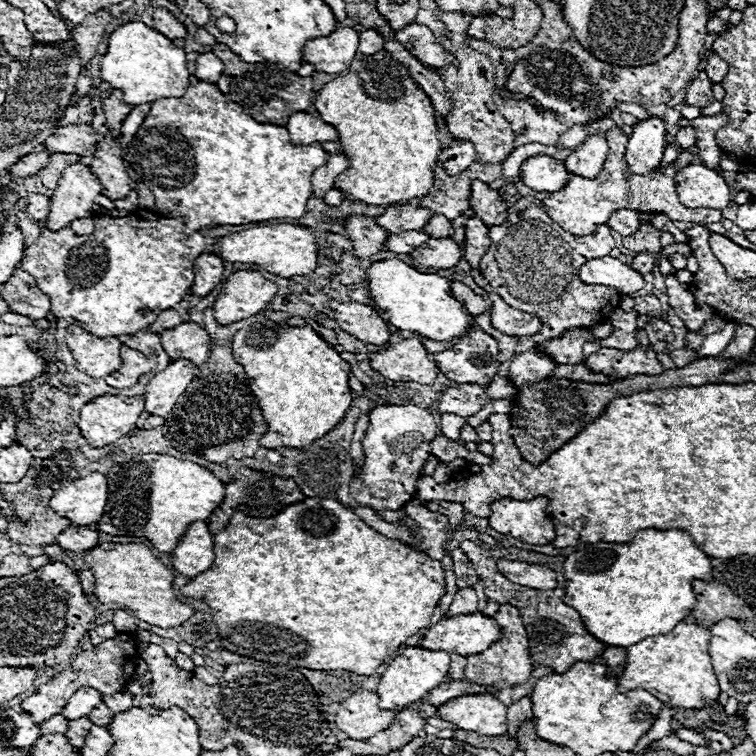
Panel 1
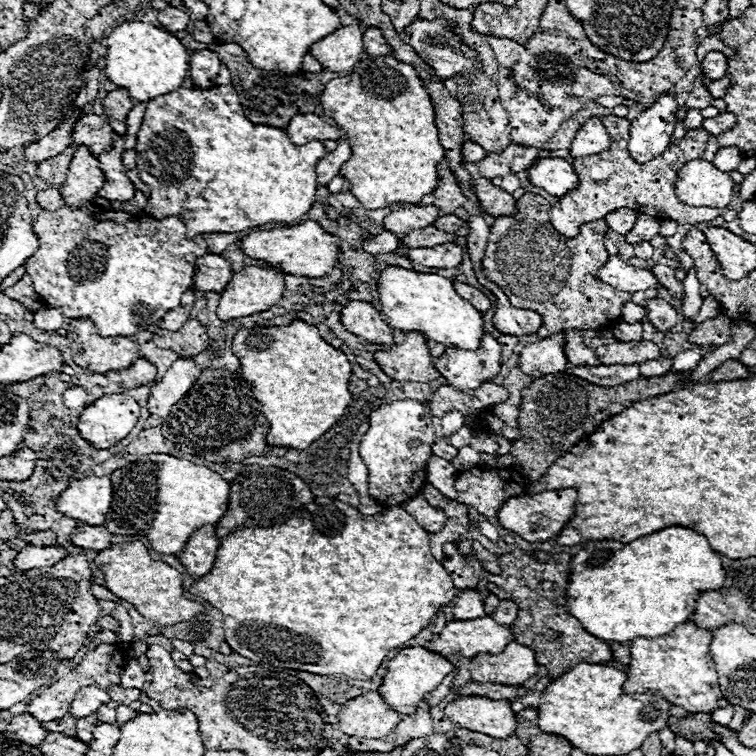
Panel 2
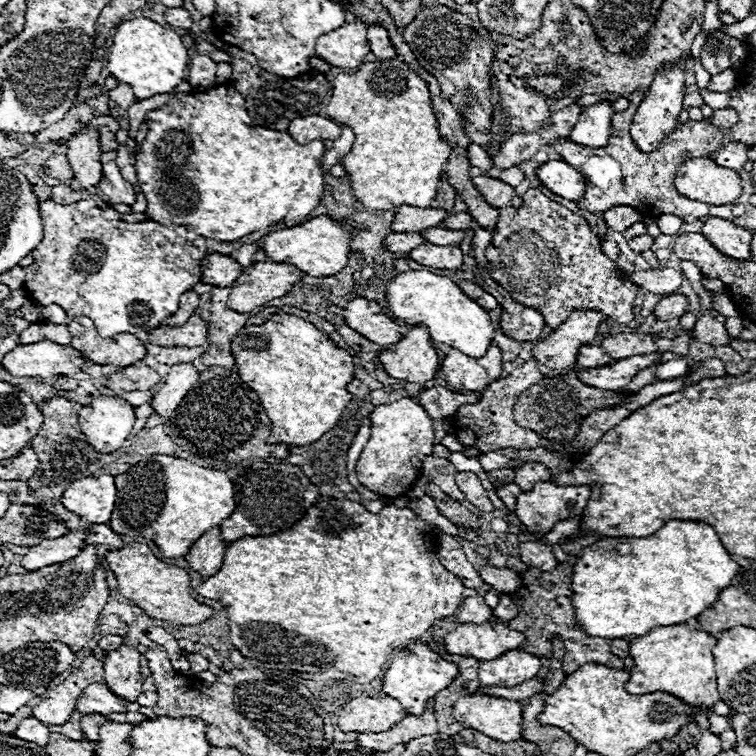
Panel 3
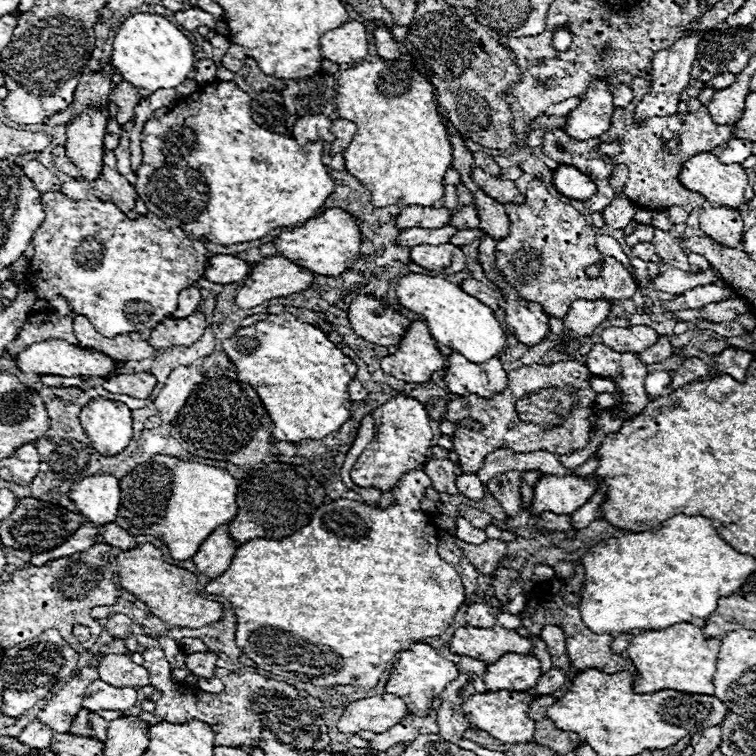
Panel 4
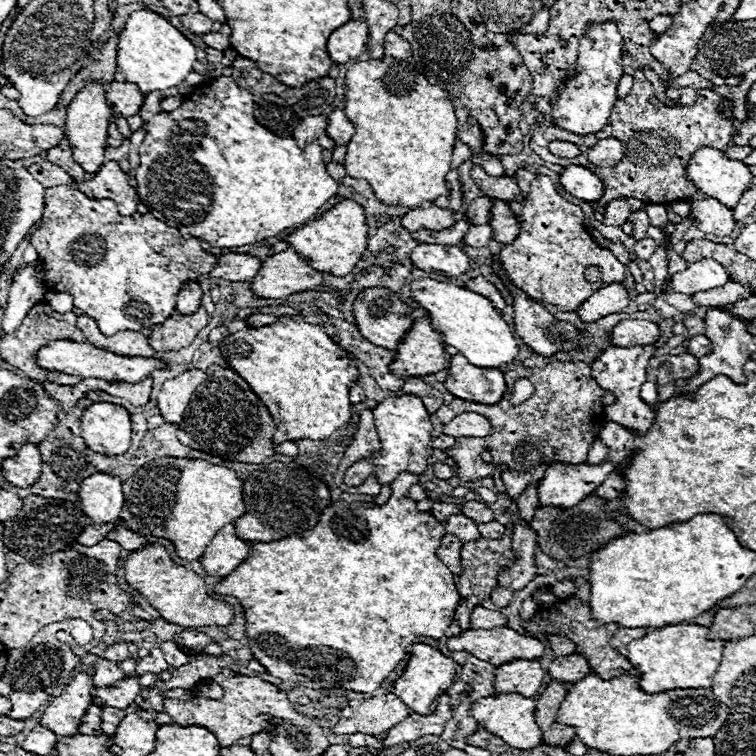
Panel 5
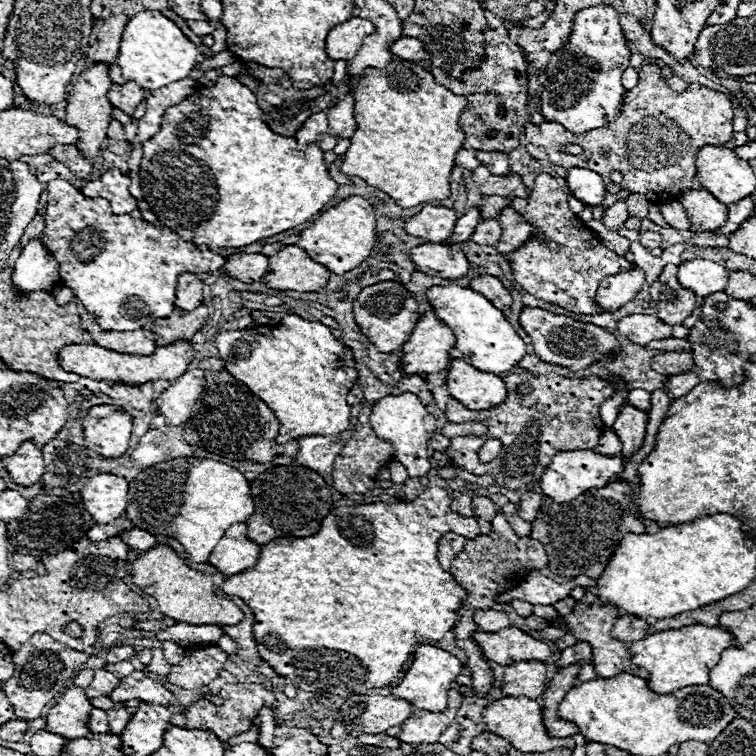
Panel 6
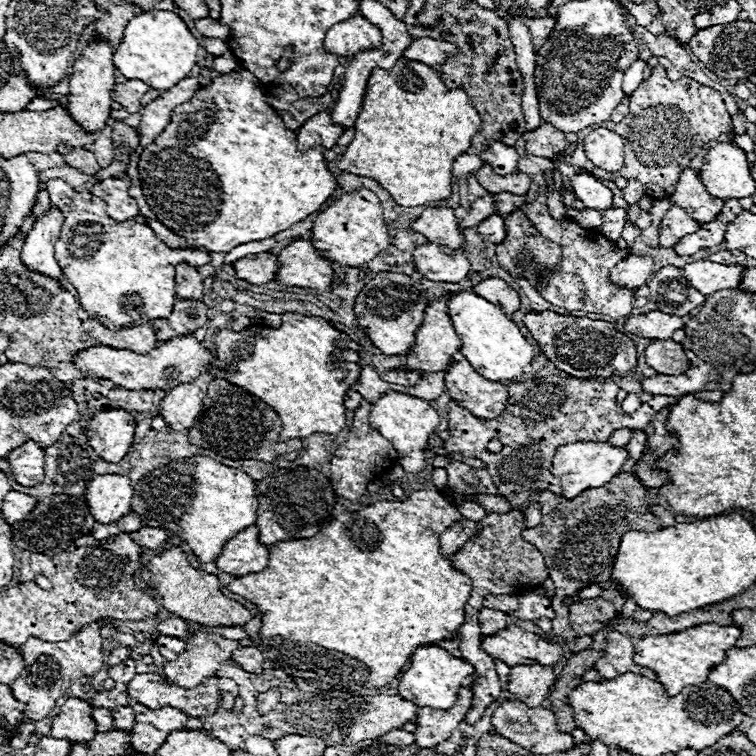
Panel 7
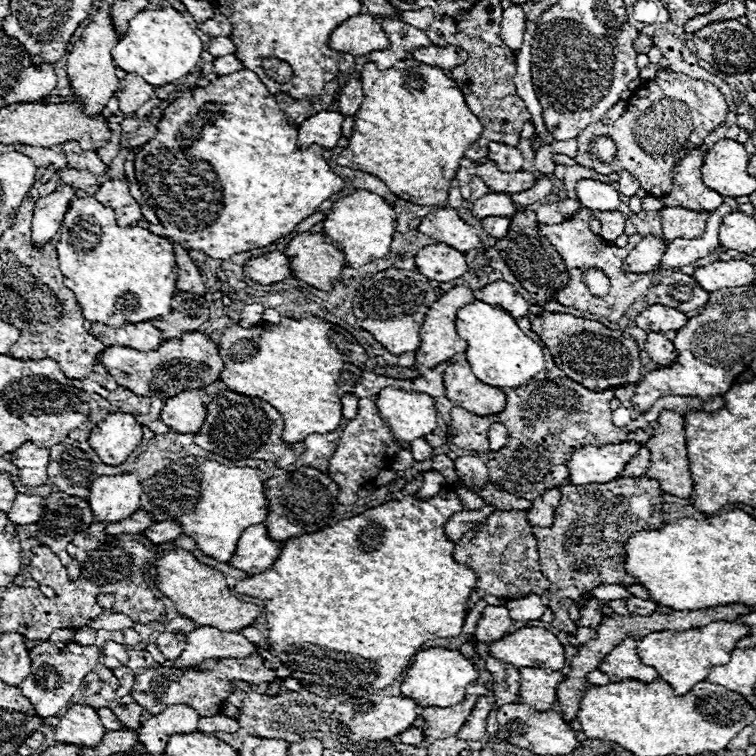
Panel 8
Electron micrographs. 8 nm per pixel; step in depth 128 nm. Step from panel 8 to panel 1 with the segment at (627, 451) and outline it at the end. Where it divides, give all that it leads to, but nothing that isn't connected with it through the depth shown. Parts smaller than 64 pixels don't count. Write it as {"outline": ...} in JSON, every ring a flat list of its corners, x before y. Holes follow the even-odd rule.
{"outline":[[544,496,534,500,496,500,492,502,488,526,526,544,550,544,554,540,554,524,550,524,546,506,548,500]]}

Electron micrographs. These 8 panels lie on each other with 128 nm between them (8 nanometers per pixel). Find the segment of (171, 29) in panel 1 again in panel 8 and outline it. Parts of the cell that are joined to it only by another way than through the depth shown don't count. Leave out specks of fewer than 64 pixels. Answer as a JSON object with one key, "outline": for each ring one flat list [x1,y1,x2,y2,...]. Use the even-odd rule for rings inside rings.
{"outline":[[216,14,214,18,198,24,198,28,208,34,210,38,218,38,218,36,230,36,232,32,232,24,222,16,222,14]]}

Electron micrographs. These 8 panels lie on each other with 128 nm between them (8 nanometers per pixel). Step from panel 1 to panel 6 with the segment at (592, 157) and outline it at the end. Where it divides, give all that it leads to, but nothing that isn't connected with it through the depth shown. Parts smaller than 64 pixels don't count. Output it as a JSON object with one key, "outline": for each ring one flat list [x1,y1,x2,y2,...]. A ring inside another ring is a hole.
{"outline":[[610,6,584,8,582,12,576,14,576,22,568,46,556,52,550,58,550,68,544,74,540,74,540,84,544,84,544,90,540,94,540,112,548,122,558,122,570,132,588,132,606,126,610,120,614,120,622,104,622,96,626,90,620,80,624,70,628,68,628,60,630,60,630,50,626,38,622,36,622,28,618,24,618,12]]}

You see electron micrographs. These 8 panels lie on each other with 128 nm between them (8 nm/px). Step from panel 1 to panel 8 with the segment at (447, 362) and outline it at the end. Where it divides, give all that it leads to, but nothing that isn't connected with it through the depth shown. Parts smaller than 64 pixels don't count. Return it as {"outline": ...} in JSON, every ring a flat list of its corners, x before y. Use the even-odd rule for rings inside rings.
{"outline":[[466,360,446,368,444,388,446,398,450,398,454,406,466,408,476,416,492,416,506,408,506,394,500,388,482,384]]}

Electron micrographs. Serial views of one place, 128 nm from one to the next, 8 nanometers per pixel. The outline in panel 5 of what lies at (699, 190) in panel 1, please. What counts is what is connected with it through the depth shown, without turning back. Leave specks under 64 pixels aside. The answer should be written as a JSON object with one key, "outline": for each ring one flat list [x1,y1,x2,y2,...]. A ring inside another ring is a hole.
{"outline":[[700,148,692,154,688,168,688,180,706,196,736,208,742,194,750,188,750,170,744,162,724,158,722,150]]}

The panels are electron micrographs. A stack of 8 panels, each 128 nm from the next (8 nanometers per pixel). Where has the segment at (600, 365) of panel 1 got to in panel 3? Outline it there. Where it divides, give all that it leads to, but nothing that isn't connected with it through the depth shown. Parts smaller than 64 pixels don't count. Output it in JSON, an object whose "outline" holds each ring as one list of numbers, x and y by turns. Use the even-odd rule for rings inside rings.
{"outline":[[618,334,608,336,600,344,602,352,606,352,614,360,622,360,636,354,652,354,656,352,656,344,650,334]]}

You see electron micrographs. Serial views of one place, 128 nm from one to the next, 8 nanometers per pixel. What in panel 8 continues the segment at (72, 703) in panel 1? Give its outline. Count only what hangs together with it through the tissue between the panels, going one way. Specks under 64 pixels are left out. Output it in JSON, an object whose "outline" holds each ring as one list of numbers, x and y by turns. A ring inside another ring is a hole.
{"outline":[[250,654,248,658,226,658,218,660,218,666,214,670,194,670,194,672,174,672,174,668,168,668,168,674,164,674,164,666,154,666,148,668,146,672,138,674,132,686,130,696,134,698,136,704,140,704,146,712,158,714,166,710,172,704,184,704,190,706,198,712,198,716,216,716,222,712,222,704,232,692,232,682,250,682,250,684,260,684,260,682,272,682,276,678,276,672,264,666,264,660,258,654]]}

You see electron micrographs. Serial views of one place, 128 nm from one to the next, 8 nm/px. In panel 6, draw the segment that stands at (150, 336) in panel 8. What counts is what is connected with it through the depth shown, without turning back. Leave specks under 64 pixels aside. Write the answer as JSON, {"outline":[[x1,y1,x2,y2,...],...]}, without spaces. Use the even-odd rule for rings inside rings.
{"outline":[[82,314,82,328,86,328,86,332,90,332,94,344,114,350,114,352,122,352,122,354,140,354,140,356,150,356,156,350,154,340,150,338,150,334,146,330,132,330,132,332,106,332,102,330,96,320,92,318,92,314]]}

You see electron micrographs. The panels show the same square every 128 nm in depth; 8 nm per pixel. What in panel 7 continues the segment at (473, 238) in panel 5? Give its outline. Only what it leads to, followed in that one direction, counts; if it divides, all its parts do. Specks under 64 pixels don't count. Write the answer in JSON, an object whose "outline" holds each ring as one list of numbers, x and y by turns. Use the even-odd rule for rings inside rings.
{"outline":[[494,214,494,216,486,218,486,220,482,220,482,224,478,224,478,232,480,232,486,240,490,240,490,242,494,242,494,244,500,244,500,242,504,240,504,236,506,236,504,218,498,216,498,214]]}

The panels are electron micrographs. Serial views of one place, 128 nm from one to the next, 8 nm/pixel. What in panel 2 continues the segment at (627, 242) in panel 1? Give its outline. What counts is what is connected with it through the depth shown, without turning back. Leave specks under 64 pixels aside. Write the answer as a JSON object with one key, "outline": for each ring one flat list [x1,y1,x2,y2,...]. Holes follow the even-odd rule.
{"outline":[[638,214,638,224,624,236,628,244,638,244,638,242,650,242,660,230,660,222,654,220,652,216,640,216]]}

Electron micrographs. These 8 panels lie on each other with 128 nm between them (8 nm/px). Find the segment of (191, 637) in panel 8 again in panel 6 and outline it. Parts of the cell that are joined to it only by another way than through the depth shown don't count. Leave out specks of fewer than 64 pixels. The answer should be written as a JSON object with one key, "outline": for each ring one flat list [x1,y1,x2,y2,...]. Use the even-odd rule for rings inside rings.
{"outline":[[206,646,188,652,178,666,172,666,168,674,168,682,186,690,208,686,218,672,222,670,228,654,222,652,218,646]]}

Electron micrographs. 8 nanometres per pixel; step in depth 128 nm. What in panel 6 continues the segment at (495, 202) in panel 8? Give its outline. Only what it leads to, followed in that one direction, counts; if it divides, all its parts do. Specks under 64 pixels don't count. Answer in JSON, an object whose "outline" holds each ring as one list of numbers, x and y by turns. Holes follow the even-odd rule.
{"outline":[[478,208,468,210,464,216,458,218,456,228,454,228,454,232,452,232,452,236,450,236,450,240,448,240,446,244,460,244,460,242,466,242,466,240,472,236,472,232,474,232,474,228,476,228,478,222,482,222,480,210,478,210]]}

